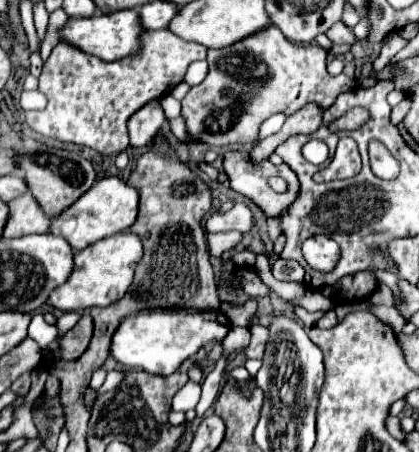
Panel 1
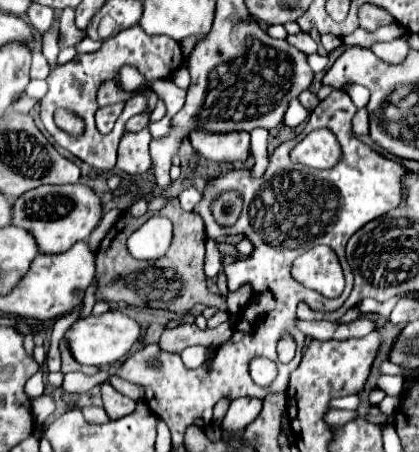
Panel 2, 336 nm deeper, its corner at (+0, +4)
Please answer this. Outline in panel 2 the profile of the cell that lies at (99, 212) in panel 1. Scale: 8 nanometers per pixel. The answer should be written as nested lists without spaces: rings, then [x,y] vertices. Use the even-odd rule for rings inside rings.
[[[41,185],[13,199],[11,225],[23,227],[37,241],[39,253],[63,253],[77,241],[85,241],[101,221],[101,201],[89,187],[73,185]]]

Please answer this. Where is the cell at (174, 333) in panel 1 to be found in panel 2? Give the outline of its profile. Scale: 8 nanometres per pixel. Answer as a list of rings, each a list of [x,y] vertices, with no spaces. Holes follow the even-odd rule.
[[[107,311],[103,315],[89,315],[83,319],[77,319],[67,331],[65,331],[65,343],[73,355],[73,359],[81,365],[95,365],[95,367],[107,367],[111,363],[117,363],[127,355],[127,351],[133,347],[133,343],[139,339],[141,327],[137,321],[129,319],[127,315],[119,311]]]

